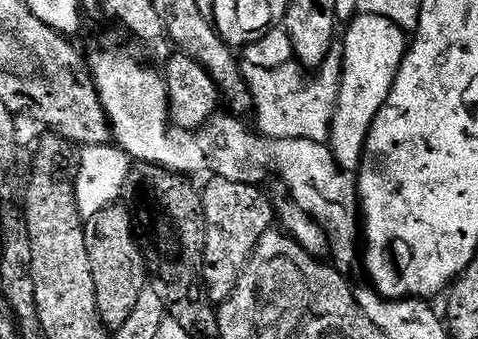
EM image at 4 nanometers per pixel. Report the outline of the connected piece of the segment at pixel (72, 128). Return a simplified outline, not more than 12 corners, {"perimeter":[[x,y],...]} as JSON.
{"perimeter":[[82,51],[20,73],[20,110],[73,144],[113,140]]}

